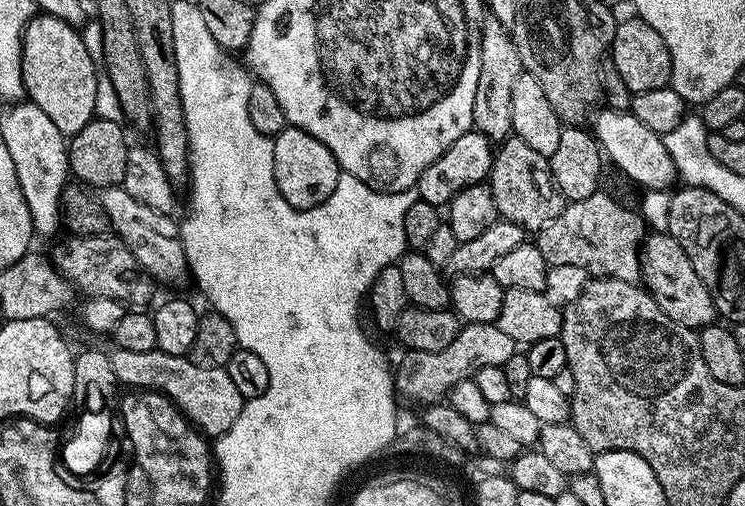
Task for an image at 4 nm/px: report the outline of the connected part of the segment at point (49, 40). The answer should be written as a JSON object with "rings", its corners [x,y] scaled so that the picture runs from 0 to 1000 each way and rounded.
{"rings":[[[50,26],[32,55],[30,146],[34,188],[42,204],[66,227],[82,263],[95,269],[128,231],[130,162],[134,156],[129,119],[117,99],[114,73],[95,47],[64,26]]]}

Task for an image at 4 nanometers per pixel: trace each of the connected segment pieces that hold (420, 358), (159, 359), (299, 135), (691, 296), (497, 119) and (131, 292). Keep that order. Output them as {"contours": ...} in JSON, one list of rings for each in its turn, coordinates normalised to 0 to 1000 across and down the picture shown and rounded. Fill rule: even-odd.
{"contours":[[[[667,638],[663,640],[623,640],[617,650],[615,668],[604,676],[593,692],[577,692],[576,696],[544,694],[542,706],[529,727],[529,757],[533,777],[548,791],[554,791],[562,802],[592,796],[607,773],[615,755],[632,751],[651,723],[668,723],[675,727],[679,715],[695,692],[695,682],[678,654],[671,652]]],[[[152,686],[145,696],[148,723],[162,761],[173,759],[177,771],[217,775],[275,864],[294,866],[314,842],[319,818],[325,818],[329,792],[314,765],[305,725],[278,727],[266,723],[251,704],[235,704],[217,694],[187,696]]],[[[380,253],[366,275],[365,294],[368,296],[368,352],[373,360],[373,375],[379,391],[389,399],[396,411],[420,411],[443,383],[448,383],[448,368],[454,368],[454,352],[459,346],[456,324],[448,312],[448,304],[427,273],[411,265],[411,257]]],[[[877,457],[866,472],[859,494],[859,542],[863,567],[883,597],[886,617],[894,621],[905,636],[930,652],[960,640],[964,619],[958,605],[958,589],[953,589],[953,573],[948,573],[948,557],[937,549],[937,534],[926,526],[926,510],[921,510],[921,494],[893,458]]],[[[659,28],[651,30],[650,45],[644,51],[644,144],[642,146],[642,186],[636,186],[636,225],[634,251],[652,275],[662,281],[675,281],[687,261],[685,233],[685,186],[690,180],[690,160],[697,154],[701,136],[695,115],[695,91],[687,81],[683,57],[668,43],[668,36]]],[[[97,466],[91,474],[71,486],[67,512],[98,565],[113,575],[114,587],[153,589],[169,605],[199,605],[193,601],[205,599],[205,547],[189,530],[180,502],[174,502],[174,494],[161,476],[160,466]]]]}

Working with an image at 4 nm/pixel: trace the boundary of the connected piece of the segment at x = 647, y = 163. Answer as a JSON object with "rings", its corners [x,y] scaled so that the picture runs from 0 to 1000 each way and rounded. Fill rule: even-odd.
{"rings":[[[812,211],[811,221],[801,219],[797,229],[800,253],[797,267],[800,283],[813,302],[826,330],[835,334],[851,362],[864,375],[891,375],[901,356],[909,354],[905,320],[901,316],[899,298],[894,296],[891,271],[885,269],[872,249],[856,241],[847,219],[827,221],[819,211]]]}

